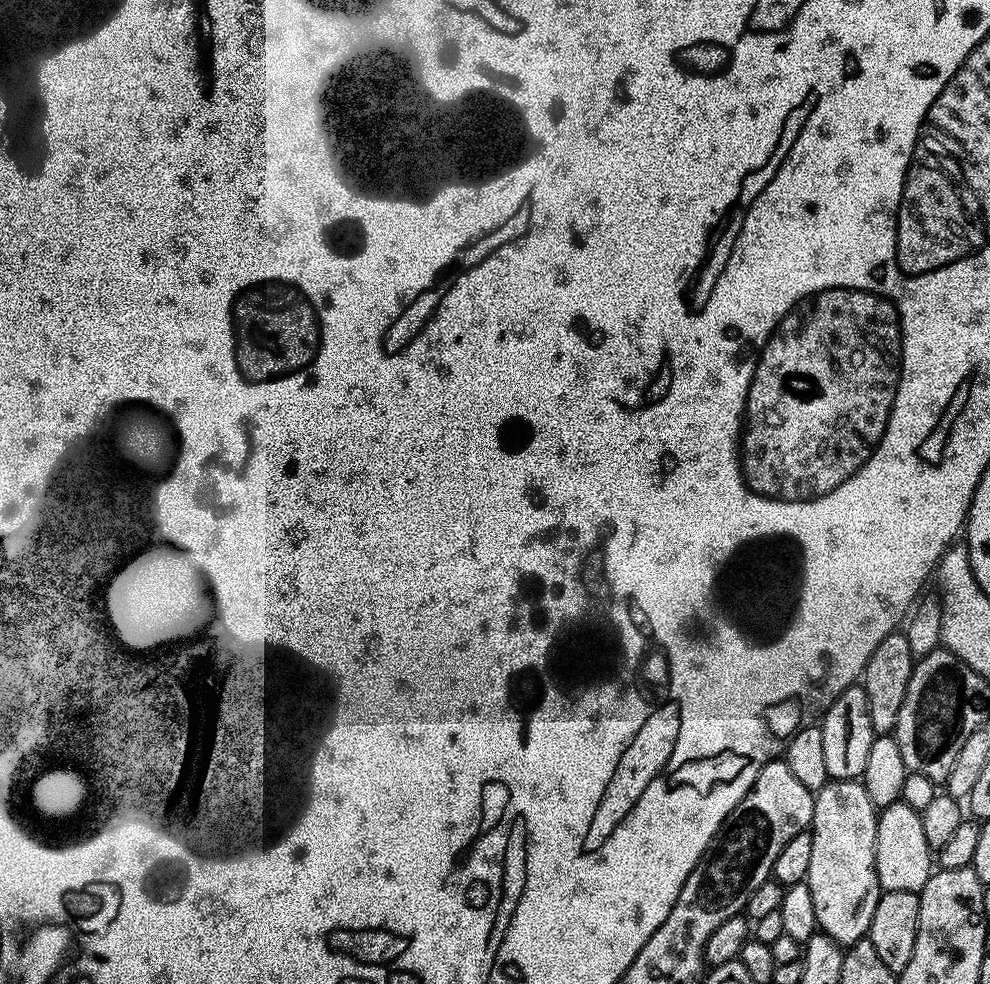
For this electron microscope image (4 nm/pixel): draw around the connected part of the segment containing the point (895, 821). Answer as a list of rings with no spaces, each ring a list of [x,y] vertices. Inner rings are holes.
[[[897,802],[879,813],[876,825],[876,873],[881,889],[885,892],[906,890],[919,894],[934,871],[934,852],[926,842],[926,833],[922,831],[920,813],[903,802]]]

